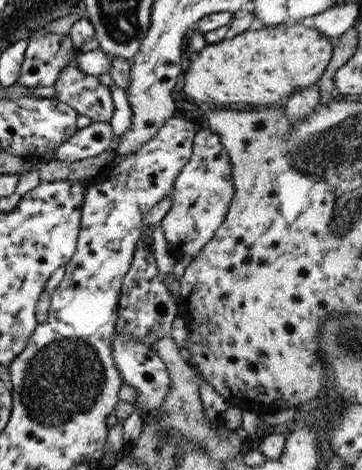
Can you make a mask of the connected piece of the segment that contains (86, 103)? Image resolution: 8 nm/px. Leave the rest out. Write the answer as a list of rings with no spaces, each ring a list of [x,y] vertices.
[[[76,55],[70,57],[53,82],[53,89],[57,93],[55,99],[69,105],[76,115],[89,117],[91,123],[108,122],[114,109],[109,88],[101,84],[96,76],[84,75],[76,65],[76,57]]]

